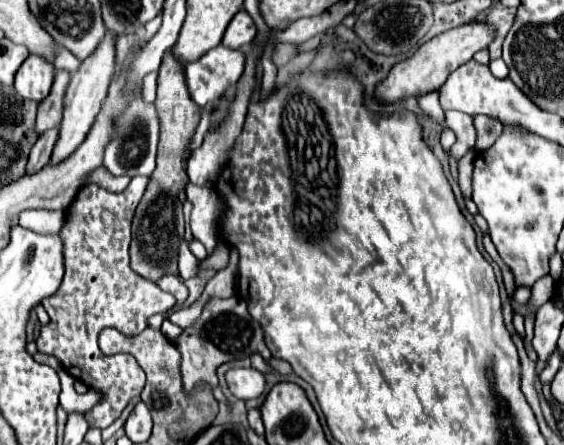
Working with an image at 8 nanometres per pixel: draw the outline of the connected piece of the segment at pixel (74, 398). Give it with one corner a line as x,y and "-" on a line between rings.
67,371
58,372
61,384
61,393
59,395
59,404
67,411
67,413
73,413
73,411
79,411
79,413
85,413
89,411
93,405
99,403
99,393
89,389
85,395
79,395
75,389
73,389
73,377
67,373

